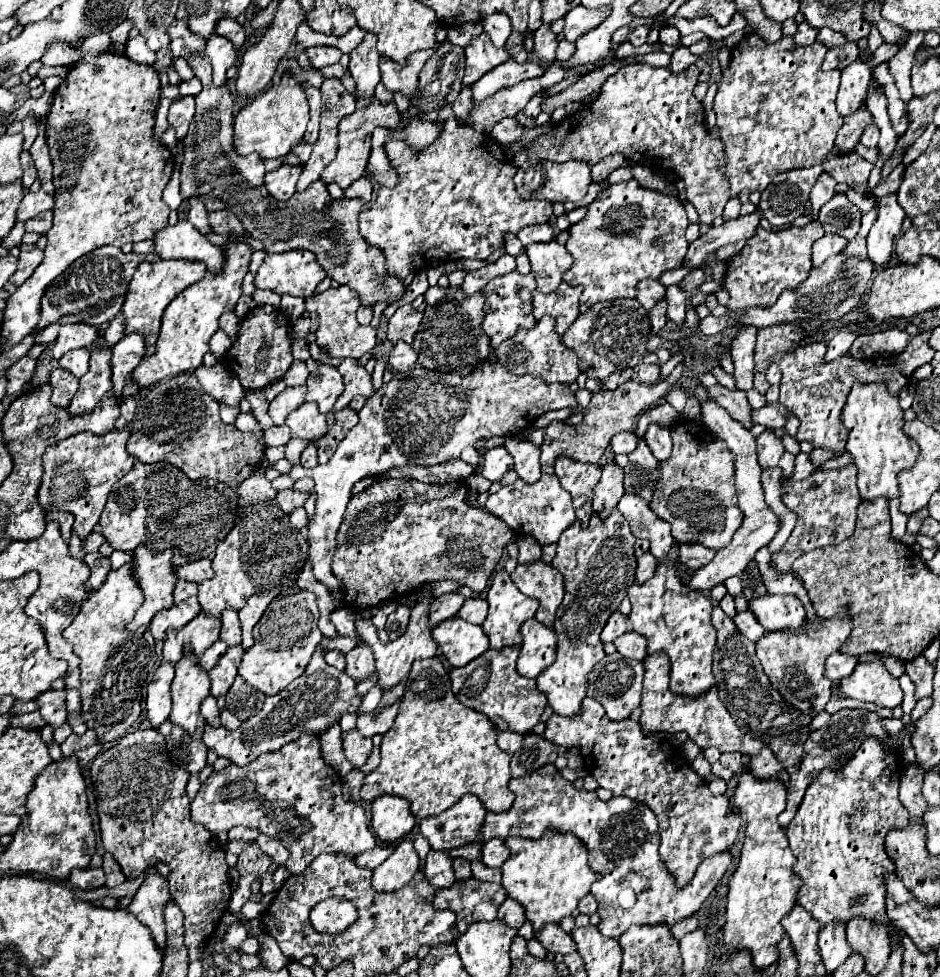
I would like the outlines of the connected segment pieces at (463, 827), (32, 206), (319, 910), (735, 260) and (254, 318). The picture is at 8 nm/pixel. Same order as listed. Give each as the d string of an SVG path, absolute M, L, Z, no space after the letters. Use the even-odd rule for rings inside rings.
M464 795L454 807L434 819L420 821L420 833L432 849L450 851L468 843L482 843L482 825L486 807L474 795Z
M40 189L38 193L28 191L24 195L24 199L20 201L18 207L18 221L28 221L34 215L40 215L44 211L50 211L54 207L54 197L50 193L46 193L44 189Z
M328 899L316 905L310 913L312 927L318 933L342 933L346 927L350 927L358 919L358 909L346 899Z
M812 221L802 227L790 227L778 233L770 233L760 227L758 235L750 237L744 249L728 261L724 285L724 289L730 293L728 309L740 309L748 305L770 307L770 303L774 303L784 289L798 287L812 269L812 245L822 235L824 227L820 221Z
M254 309L242 323L238 331L238 339L232 343L228 353L222 357L222 363L240 379L246 391L264 389L266 385L284 377L284 373L292 365L292 341L290 341L290 323L284 313L264 313L262 309Z

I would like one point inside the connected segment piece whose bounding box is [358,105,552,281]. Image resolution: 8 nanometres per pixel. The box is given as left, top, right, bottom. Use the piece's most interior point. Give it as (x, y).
(454, 200)

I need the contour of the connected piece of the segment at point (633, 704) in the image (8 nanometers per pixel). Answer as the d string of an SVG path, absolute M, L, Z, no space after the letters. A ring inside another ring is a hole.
M618 653L606 655L594 671L588 675L588 697L596 699L604 709L606 715L612 721L622 721L628 719L630 713L640 705L640 695L642 695L642 677L644 677L644 665L634 659L624 659Z

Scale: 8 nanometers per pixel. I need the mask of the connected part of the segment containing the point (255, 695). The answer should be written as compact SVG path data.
M240 675L236 677L236 681L232 683L228 695L226 695L226 709L230 713L234 713L238 719L246 721L252 715L256 715L262 709L266 695L256 691L254 687L250 687Z

